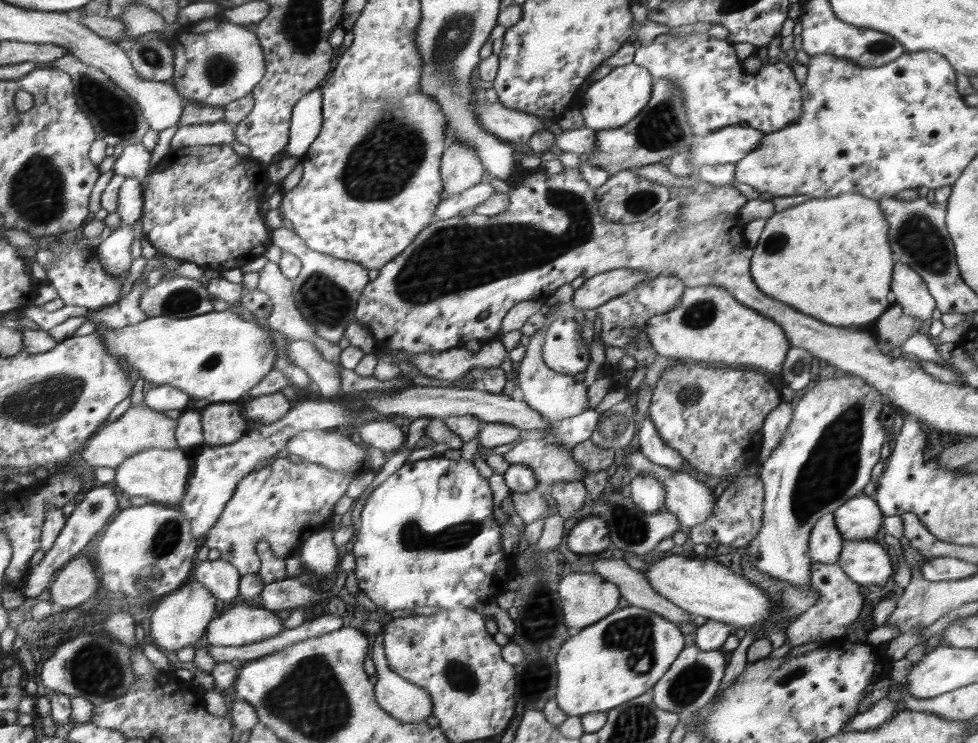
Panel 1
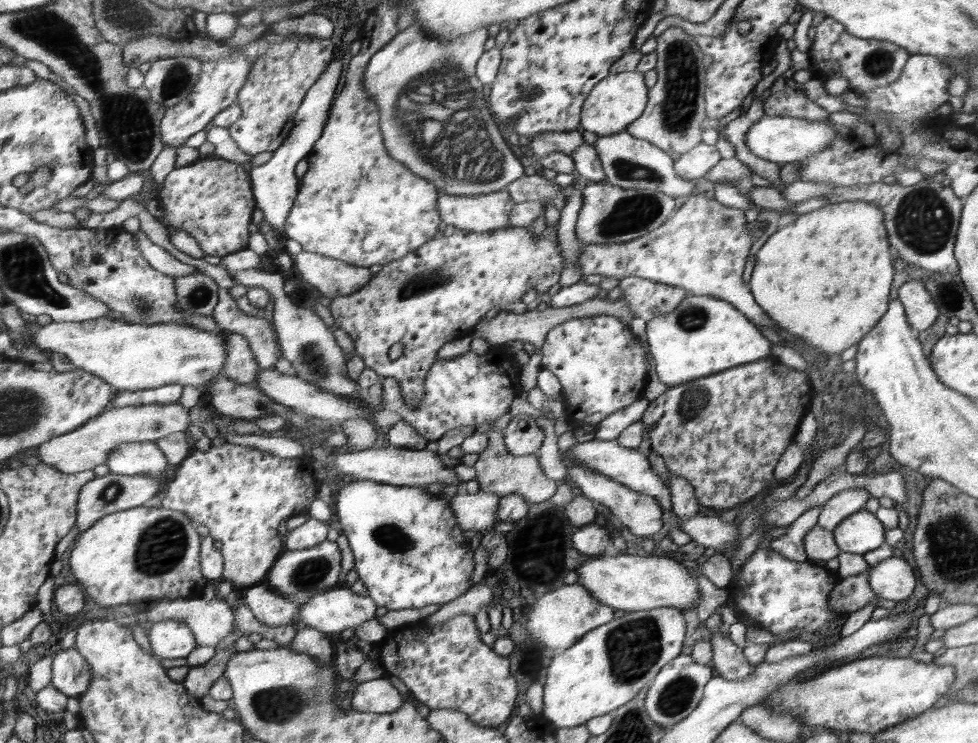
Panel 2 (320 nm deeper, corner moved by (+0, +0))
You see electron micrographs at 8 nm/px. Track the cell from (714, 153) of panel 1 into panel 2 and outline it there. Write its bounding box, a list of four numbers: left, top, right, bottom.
[745,115,841,165]

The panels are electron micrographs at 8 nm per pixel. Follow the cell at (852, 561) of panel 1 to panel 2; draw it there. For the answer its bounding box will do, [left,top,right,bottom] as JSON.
[868,556,916,602]

